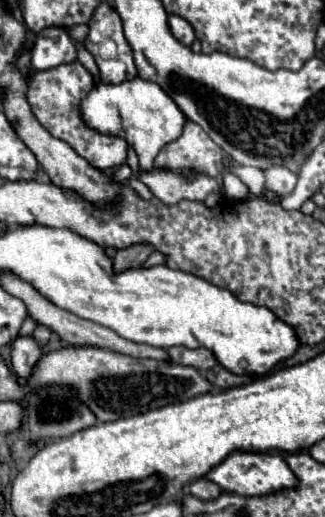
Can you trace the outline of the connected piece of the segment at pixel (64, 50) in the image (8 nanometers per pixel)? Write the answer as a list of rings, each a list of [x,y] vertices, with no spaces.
[[[48,27],[36,35],[30,57],[32,71],[46,71],[72,61],[76,61],[76,49],[74,41],[64,29]]]

